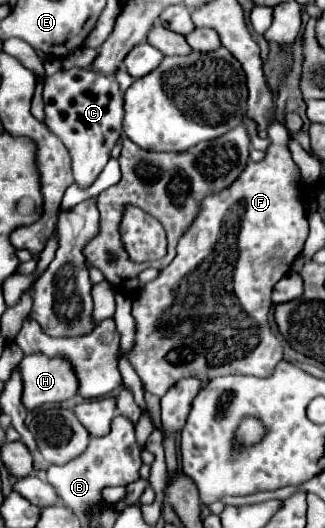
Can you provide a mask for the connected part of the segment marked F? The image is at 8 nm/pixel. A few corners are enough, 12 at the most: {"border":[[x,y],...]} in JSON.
{"border":[[283,123],[131,295],[143,389],[269,377],[309,225]]}

